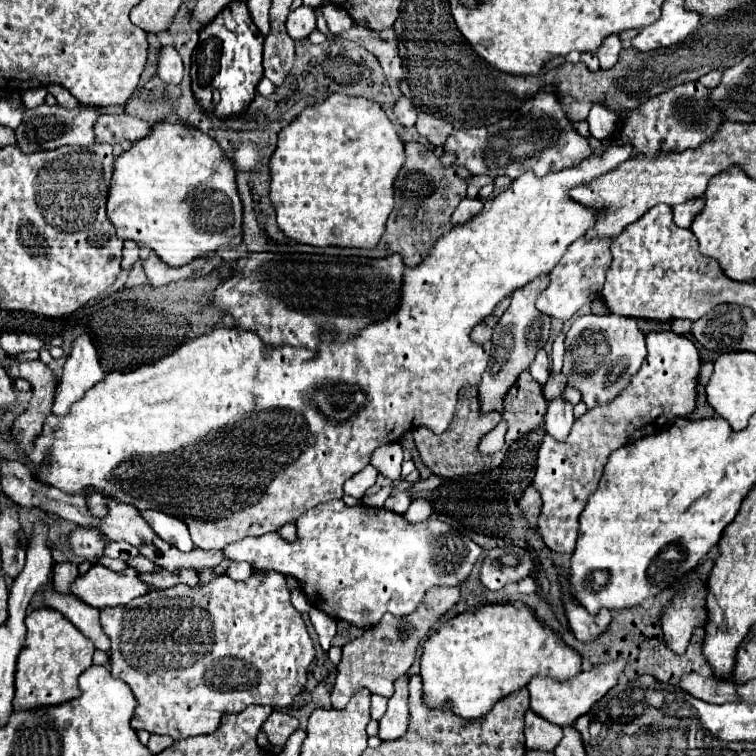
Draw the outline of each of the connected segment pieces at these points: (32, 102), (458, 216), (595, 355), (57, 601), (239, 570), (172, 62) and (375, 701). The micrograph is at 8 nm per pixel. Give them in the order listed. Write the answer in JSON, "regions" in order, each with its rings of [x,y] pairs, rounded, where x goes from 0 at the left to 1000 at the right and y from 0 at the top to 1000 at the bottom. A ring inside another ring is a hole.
{"regions":[[[[61,116],[34,119],[34,122],[29,124],[32,140],[34,140],[34,143],[48,143],[48,140],[53,140],[53,138],[58,138],[58,127],[61,127]]],[[[614,262],[611,267],[608,267],[608,272],[601,278],[601,283],[598,283],[598,299],[611,299],[614,294],[619,294],[619,288],[624,288],[630,280],[635,280],[638,278],[638,265],[632,265],[632,262],[627,262],[627,265],[622,265],[622,262]]],[[[775,415],[765,418],[746,450],[746,484],[743,495],[751,503],[751,511],[767,516],[775,534],[804,534],[810,532],[831,508],[836,497],[847,489],[854,474],[854,442],[844,434],[839,421],[815,418],[815,415]]],[[[61,772],[58,780],[58,796],[61,802],[82,810],[111,841],[116,841],[127,857],[146,865],[146,847],[130,828],[130,804],[108,796],[98,786],[82,786],[71,778],[71,772]]],[[[307,743],[304,751],[299,754],[299,762],[310,765],[310,767],[325,767],[333,762],[333,751],[325,743]]],[[[214,61],[209,66],[209,95],[206,101],[220,111],[238,111],[241,106],[241,77],[230,61]]],[[[492,921],[492,937],[489,937],[489,942],[492,942],[492,950],[495,952],[503,952],[505,947],[508,947],[508,942],[511,942],[511,931],[513,931],[513,926],[511,923],[505,923],[505,921]]]]}

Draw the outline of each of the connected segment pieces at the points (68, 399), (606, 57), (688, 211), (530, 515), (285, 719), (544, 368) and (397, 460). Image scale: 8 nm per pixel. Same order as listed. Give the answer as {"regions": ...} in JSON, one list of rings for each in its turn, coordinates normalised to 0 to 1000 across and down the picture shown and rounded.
{"regions":[[[[106,444],[95,455],[95,468],[85,481],[85,495],[74,508],[71,516],[71,534],[69,548],[87,550],[93,537],[103,532],[114,516],[119,516],[127,505],[138,500],[138,492],[130,479],[130,466],[119,447]]],[[[807,48],[807,50],[799,50],[799,56],[794,58],[794,63],[788,66],[788,74],[794,79],[794,90],[807,90],[812,87],[812,82],[817,79],[817,71],[823,66],[823,58],[820,58],[820,50],[817,48]]],[[[913,262],[905,270],[892,272],[892,294],[899,302],[913,302],[913,294],[918,291],[918,283],[923,283],[923,278],[929,278],[929,267],[931,262]]],[[[701,643],[696,646],[696,651],[690,653],[690,659],[685,661],[685,672],[688,677],[693,680],[693,688],[704,696],[704,698],[712,698],[712,680],[714,680],[714,653]]],[[[362,939],[347,958],[347,968],[354,974],[354,984],[360,989],[365,987],[376,989],[378,979],[389,966],[394,966],[394,952],[381,942],[370,942],[370,939]]],[[[714,460],[714,463],[709,466],[709,474],[706,474],[704,484],[701,484],[701,495],[704,495],[714,508],[722,508],[722,503],[725,503],[725,497],[728,497],[728,489],[725,489],[725,471],[722,471],[720,460]]],[[[516,585],[516,587],[497,593],[489,614],[511,632],[526,635],[529,632],[529,614],[532,614],[532,590],[526,585]]]]}

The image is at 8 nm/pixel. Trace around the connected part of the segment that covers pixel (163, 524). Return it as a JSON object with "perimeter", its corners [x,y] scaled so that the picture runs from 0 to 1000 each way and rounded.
{"perimeter":[[[190,675],[185,683],[196,690],[196,696],[212,709],[212,712],[246,712],[251,709],[249,696],[225,680],[209,677],[209,675]]]}

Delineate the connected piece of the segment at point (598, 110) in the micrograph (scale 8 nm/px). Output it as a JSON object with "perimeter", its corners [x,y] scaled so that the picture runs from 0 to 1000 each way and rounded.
{"perimeter":[[[788,138],[783,140],[780,151],[778,151],[778,164],[780,164],[780,177],[786,183],[799,183],[802,177],[807,177],[807,172],[815,169],[815,151],[807,148],[802,140]]]}

